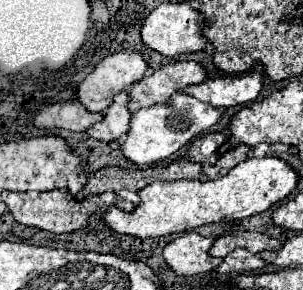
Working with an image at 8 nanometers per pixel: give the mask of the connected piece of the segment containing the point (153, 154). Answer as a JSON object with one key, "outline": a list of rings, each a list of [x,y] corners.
{"outline":[[[174,93],[166,103],[138,109],[136,113],[132,113],[130,129],[126,133],[126,139],[120,143],[120,151],[134,165],[154,165],[166,159],[168,155],[176,153],[182,145],[190,143],[194,137],[200,137],[218,119],[220,119],[220,111],[216,107],[208,103],[204,105],[202,101],[190,95]]]}

